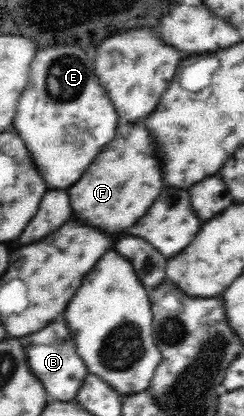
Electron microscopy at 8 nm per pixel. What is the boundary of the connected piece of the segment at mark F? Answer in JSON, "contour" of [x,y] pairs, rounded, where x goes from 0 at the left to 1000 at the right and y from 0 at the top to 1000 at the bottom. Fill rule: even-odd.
{"contour":[[[566,298],[492,303],[459,346],[369,394],[336,428],[279,457],[303,529],[426,563],[484,563],[549,543],[656,471],[664,433],[623,370],[623,332]]]}

